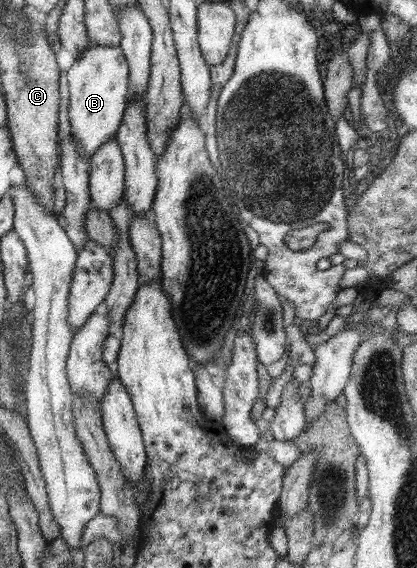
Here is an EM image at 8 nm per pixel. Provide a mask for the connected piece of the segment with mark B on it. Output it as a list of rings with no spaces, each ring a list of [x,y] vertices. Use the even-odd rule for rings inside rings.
[[[91,44],[83,49],[71,69],[67,71],[69,83],[68,119],[70,133],[78,146],[90,158],[101,144],[116,137],[127,109],[129,90],[129,69],[119,46]]]

